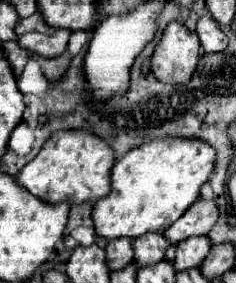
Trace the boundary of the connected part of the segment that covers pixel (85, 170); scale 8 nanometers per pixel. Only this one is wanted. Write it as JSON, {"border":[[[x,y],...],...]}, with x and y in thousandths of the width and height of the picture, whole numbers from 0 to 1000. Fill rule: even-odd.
{"border":[[[254,456],[220,470],[161,548],[76,611],[68,633],[136,689],[203,717],[398,717],[466,682],[466,611],[483,576],[483,527],[458,527],[458,505],[424,498],[398,470],[373,470],[364,456]]]}

